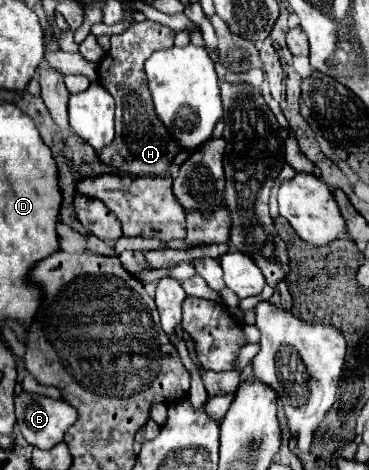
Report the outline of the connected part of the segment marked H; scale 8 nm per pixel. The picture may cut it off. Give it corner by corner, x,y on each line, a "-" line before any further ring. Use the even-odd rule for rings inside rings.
152,20
132,24
126,32
110,38
112,48
98,64
98,82
112,94
116,102
116,138
98,156
104,164
130,176
168,176
170,166
182,146
166,132
166,126
158,120
148,90
148,78
144,72
146,58
174,44
174,30

